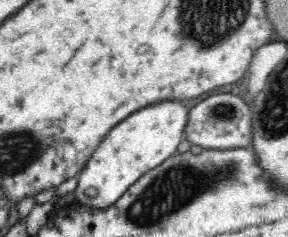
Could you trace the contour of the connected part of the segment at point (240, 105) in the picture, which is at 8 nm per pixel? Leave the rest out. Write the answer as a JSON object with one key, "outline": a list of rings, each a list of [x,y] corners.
{"outline":[[[220,93],[220,95],[203,99],[188,111],[183,140],[187,140],[192,146],[202,147],[204,150],[226,151],[250,147],[252,128],[249,106],[250,103],[228,93]]]}

